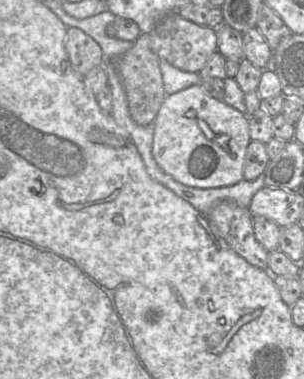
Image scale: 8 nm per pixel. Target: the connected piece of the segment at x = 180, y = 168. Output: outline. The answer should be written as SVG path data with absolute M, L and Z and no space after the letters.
M201 83L167 95L153 124L153 158L179 183L208 189L244 179L245 155L251 142L249 116L210 96Z

